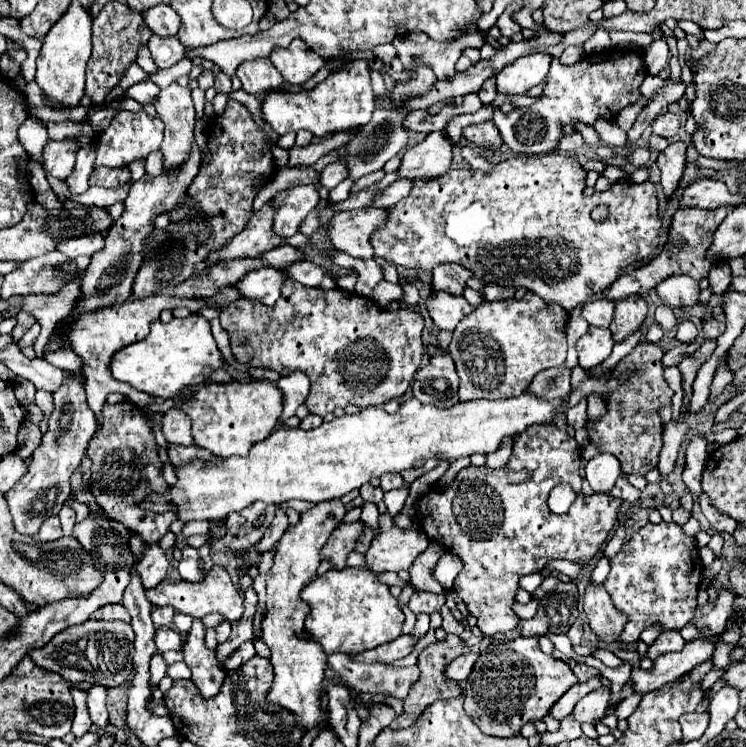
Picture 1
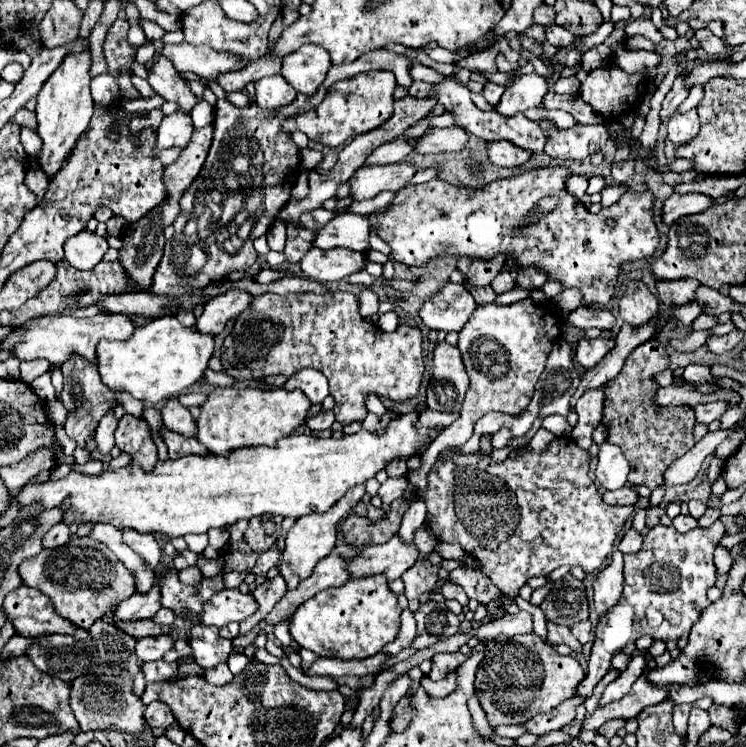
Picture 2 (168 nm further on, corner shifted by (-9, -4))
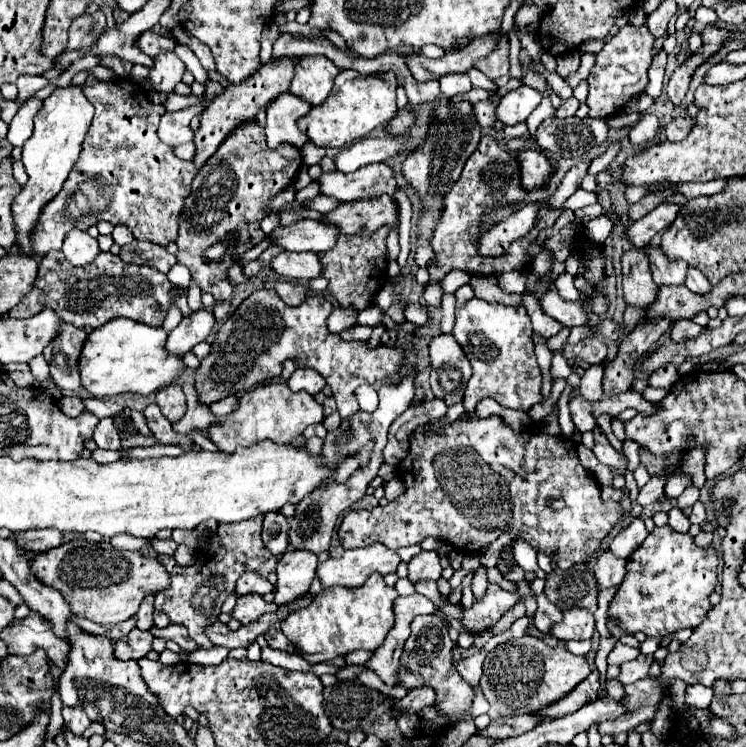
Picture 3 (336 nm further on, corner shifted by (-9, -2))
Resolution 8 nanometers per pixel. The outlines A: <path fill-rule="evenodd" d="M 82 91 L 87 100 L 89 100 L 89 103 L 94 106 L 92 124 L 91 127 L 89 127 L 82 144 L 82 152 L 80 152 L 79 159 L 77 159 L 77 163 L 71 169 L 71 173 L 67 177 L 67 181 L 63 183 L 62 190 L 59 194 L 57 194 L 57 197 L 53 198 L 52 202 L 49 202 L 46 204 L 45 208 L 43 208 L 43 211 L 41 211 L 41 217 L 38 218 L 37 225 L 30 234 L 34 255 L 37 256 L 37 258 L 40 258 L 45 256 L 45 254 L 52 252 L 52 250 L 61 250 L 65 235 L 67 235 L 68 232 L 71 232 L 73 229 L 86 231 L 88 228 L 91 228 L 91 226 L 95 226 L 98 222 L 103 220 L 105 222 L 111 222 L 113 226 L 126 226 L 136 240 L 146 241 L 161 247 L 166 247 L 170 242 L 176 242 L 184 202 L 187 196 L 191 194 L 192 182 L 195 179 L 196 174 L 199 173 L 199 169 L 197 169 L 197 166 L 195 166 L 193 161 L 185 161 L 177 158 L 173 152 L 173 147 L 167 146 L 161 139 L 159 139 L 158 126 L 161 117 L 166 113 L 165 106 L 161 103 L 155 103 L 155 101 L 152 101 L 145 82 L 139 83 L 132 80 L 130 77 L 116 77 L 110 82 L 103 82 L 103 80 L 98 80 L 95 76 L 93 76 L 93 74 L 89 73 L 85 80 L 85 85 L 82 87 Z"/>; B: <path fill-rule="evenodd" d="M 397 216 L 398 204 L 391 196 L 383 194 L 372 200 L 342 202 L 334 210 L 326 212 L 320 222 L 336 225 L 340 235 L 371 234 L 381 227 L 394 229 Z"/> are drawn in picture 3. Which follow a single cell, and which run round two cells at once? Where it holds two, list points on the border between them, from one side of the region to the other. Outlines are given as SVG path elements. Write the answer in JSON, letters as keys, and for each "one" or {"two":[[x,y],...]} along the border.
{"A":"one","B":"one"}

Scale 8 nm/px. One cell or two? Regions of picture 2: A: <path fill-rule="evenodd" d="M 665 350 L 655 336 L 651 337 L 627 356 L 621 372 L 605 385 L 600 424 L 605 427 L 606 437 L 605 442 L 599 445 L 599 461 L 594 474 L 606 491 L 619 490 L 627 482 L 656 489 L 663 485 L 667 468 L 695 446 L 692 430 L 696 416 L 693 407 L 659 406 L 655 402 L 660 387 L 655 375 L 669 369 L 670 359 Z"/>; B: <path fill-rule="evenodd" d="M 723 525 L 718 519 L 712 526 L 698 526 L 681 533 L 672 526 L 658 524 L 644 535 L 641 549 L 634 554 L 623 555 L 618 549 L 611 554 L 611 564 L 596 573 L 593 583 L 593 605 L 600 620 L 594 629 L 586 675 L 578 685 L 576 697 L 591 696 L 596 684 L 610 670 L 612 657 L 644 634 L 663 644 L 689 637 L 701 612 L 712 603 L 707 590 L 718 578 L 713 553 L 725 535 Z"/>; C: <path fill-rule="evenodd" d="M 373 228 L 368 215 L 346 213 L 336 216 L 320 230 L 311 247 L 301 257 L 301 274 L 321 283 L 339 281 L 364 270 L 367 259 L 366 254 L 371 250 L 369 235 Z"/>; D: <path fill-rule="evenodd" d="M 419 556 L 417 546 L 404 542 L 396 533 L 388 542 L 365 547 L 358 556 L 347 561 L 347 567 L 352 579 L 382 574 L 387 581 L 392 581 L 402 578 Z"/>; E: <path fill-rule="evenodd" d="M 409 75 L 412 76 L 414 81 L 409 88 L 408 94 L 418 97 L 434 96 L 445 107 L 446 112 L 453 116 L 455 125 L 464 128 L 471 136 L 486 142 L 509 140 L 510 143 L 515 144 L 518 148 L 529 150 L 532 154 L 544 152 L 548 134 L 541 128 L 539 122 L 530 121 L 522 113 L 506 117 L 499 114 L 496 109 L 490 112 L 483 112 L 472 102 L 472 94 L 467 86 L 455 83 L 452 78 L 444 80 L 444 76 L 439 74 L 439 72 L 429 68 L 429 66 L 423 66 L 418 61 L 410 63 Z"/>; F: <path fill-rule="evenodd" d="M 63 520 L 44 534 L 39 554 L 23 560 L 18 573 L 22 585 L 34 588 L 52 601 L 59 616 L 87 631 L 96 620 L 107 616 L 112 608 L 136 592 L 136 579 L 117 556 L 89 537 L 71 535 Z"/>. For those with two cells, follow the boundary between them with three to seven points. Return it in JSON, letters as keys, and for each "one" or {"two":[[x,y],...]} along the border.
{"A":{"two":[[605,441],[615,444],[625,456],[629,465],[628,481]]},"B":{"two":[[623,555],[623,582],[620,597],[617,603],[600,617]]},"C":{"two":[[313,247],[320,247],[322,249],[338,246],[349,247],[365,255]]},"D":"one","E":{"two":[[444,80],[435,83],[422,80],[414,81]]},"F":{"two":[[73,536],[58,547],[43,548]]}}

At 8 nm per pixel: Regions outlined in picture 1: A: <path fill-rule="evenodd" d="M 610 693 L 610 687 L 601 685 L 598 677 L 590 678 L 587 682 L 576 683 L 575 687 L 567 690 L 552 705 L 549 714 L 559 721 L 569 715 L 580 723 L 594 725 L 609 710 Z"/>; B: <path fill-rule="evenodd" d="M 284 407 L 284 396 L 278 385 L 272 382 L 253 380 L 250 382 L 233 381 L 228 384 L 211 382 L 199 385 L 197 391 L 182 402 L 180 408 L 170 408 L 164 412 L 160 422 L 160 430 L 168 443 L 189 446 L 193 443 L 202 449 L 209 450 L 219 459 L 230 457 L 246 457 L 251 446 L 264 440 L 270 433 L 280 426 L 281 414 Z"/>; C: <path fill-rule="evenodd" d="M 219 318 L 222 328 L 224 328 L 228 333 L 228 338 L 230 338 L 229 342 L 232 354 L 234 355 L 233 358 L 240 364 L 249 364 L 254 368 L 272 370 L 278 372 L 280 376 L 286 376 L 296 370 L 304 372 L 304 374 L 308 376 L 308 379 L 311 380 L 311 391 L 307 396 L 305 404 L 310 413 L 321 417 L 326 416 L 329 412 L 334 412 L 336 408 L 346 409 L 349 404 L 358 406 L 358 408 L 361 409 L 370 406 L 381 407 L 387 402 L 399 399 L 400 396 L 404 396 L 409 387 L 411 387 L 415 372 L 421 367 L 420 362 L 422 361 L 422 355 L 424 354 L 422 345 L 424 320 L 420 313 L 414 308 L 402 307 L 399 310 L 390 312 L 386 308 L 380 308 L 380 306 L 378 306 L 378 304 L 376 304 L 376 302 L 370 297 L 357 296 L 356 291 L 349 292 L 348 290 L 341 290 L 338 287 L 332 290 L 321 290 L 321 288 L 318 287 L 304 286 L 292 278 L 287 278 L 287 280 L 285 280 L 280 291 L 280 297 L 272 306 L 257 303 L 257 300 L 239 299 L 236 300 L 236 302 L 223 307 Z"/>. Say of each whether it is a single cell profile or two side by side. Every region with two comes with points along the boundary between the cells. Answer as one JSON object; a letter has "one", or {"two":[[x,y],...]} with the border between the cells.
{"A":{"two":[[600,684],[597,688],[588,692],[573,707],[569,715]]},"B":{"two":[[180,407],[191,419],[190,432],[194,442]]},"C":"one"}

